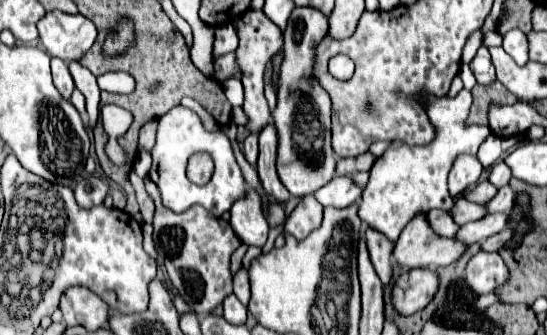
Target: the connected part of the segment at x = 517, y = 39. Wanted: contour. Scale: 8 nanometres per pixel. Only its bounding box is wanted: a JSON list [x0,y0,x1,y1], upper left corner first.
[501,30,529,66]

